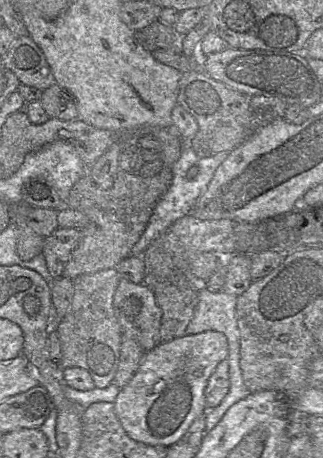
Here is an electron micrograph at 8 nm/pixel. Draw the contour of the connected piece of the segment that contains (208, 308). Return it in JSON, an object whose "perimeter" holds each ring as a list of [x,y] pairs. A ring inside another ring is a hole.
{"perimeter":[[[201,285],[193,317],[186,329],[186,334],[198,334],[209,330],[218,331],[223,333],[228,341],[229,352],[227,360],[229,362],[230,389],[229,393],[218,407],[207,409],[207,411],[205,412],[207,432],[215,428],[215,426],[219,423],[227,410],[233,404],[251,394],[250,390],[243,380],[242,370],[240,368],[240,335],[236,319],[237,297],[238,296],[226,293],[222,290],[213,292],[206,286]]]}

